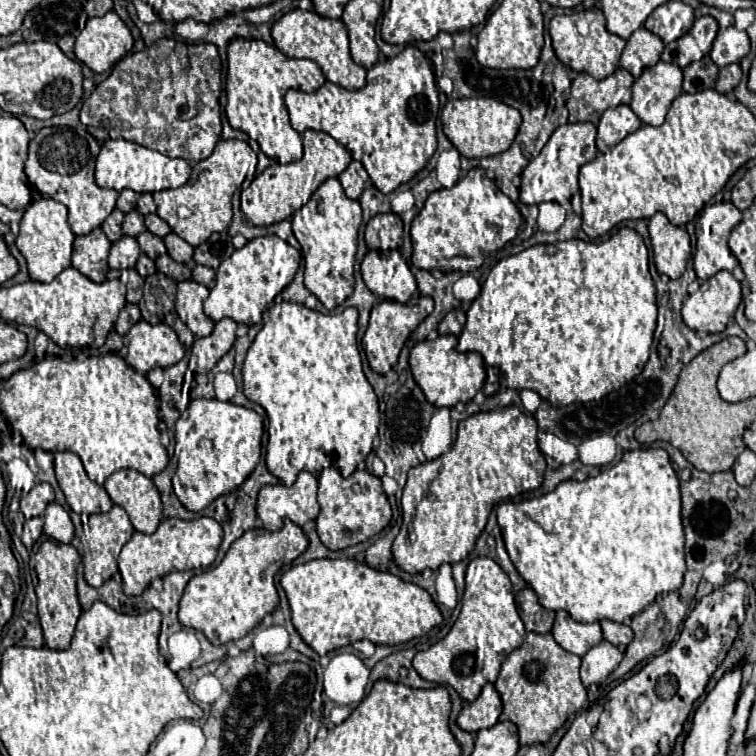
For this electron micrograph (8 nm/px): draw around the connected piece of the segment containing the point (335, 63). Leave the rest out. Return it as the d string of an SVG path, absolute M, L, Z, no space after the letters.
M292 10L288 14L284 14L280 20L276 20L272 24L272 38L274 44L280 52L284 52L290 58L310 58L314 60L326 80L346 88L346 90L360 90L366 84L366 68L358 66L352 58L350 58L350 50L348 50L348 32L342 20L330 20L324 18L312 10Z

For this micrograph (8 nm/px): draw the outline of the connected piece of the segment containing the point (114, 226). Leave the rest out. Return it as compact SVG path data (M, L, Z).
M116 208L116 210L104 220L104 224L100 226L100 228L104 230L104 234L108 236L110 242L116 242L116 240L122 238L122 222L124 222L124 214Z

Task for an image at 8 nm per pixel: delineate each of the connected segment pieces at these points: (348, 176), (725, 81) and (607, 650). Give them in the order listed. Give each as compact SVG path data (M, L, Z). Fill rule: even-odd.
M350 162L350 166L338 176L338 180L340 180L346 196L352 200L358 200L362 190L368 184L368 174L360 162Z
M728 64L728 66L724 66L720 70L720 74L718 74L718 80L716 80L714 90L720 92L720 94L732 94L732 90L740 82L740 76L742 76L740 64Z
M602 640L582 656L582 668L580 668L582 684L584 686L600 684L620 664L620 660L622 660L622 652L610 642Z

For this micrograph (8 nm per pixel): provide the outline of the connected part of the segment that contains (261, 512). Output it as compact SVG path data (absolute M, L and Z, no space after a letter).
M300 472L292 486L264 486L256 500L256 514L262 528L270 532L280 530L286 518L298 526L304 526L308 520L316 520L320 512L316 490L318 480L310 472Z

